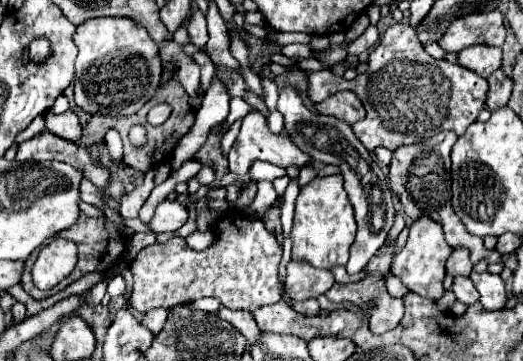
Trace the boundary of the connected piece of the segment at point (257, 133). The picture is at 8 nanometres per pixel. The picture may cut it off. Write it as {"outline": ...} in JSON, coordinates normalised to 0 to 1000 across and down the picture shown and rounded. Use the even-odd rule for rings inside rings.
{"outline":[[[493,307],[470,319],[467,335],[463,335],[455,391],[440,413],[440,474],[444,479],[455,479],[455,485],[467,485],[467,479],[478,474],[478,463],[482,463],[486,446],[512,446],[512,452],[532,457],[532,463],[543,463],[543,468],[554,463],[554,457],[562,457],[570,468],[577,468],[585,457],[597,457],[597,435],[589,424],[574,418],[551,374],[543,374],[543,368],[532,368],[528,374],[528,368],[520,368],[512,357],[509,324],[501,313],[493,313]]]}

